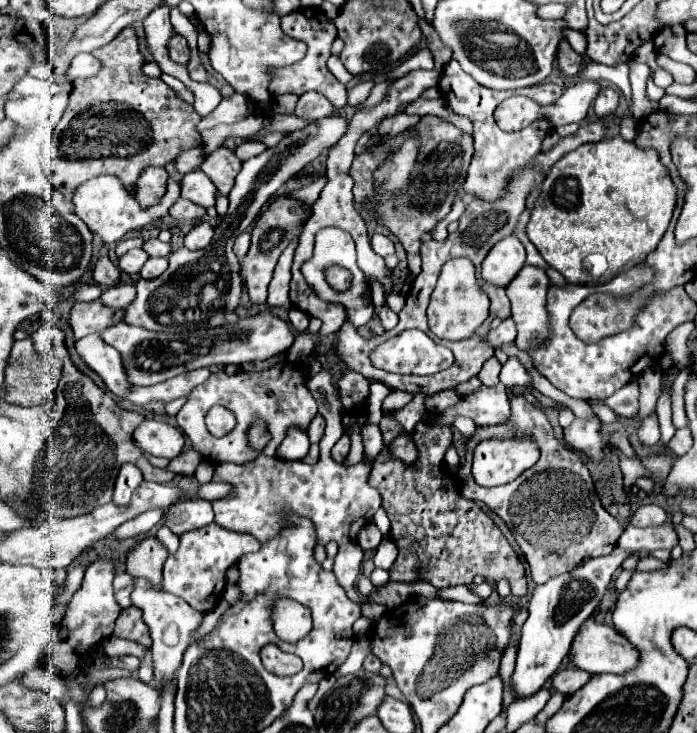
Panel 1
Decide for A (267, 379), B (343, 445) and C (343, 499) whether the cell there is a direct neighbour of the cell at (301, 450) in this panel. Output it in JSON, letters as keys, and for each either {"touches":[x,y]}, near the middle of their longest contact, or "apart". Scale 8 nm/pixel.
{"A":{"touches":[286,433]},"B":"apart","C":{"touches":[288,459]}}

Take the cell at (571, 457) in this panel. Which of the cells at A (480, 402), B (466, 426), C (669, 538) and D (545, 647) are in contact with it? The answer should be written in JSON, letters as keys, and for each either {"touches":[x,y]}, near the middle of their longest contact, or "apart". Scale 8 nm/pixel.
{"A":{"touches":[500,423]},"B":{"touches":[473,434]},"C":{"touches":[638,526]},"D":{"touches":[576,566]}}

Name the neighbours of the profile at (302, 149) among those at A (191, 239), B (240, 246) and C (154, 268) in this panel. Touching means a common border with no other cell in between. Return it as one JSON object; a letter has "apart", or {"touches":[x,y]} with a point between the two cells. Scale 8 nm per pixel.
{"A":{"touches":[205,246]},"B":{"touches":[233,244]},"C":{"touches":[158,275]}}

